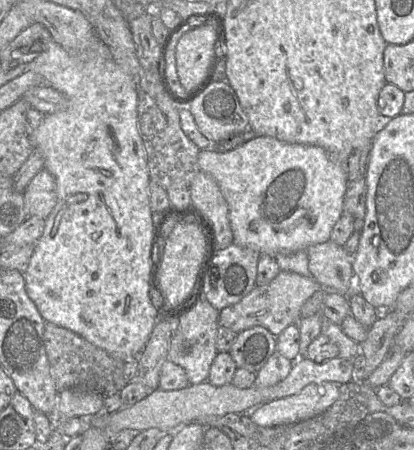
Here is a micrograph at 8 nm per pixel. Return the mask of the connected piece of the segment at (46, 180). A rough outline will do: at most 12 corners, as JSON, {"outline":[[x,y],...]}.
{"outline":[[43,168],[23,196],[27,215],[46,220],[57,202],[55,178]]}

